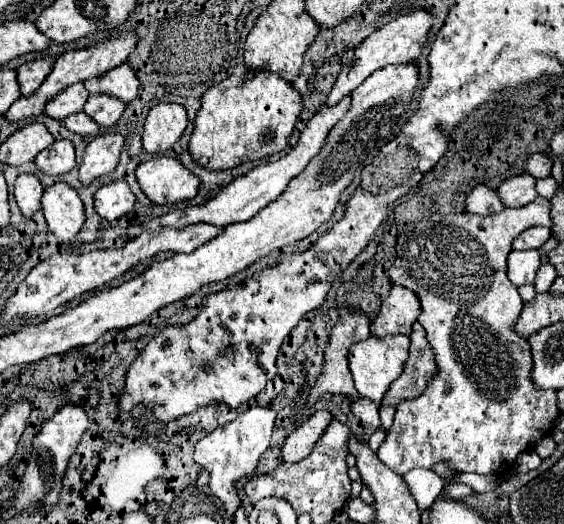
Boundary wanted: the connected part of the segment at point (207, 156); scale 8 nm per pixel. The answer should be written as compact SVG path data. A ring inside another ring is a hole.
M249 70L243 78L227 76L203 94L189 152L195 162L209 170L235 168L249 160L263 160L281 152L301 114L301 94L281 76L269 70Z

